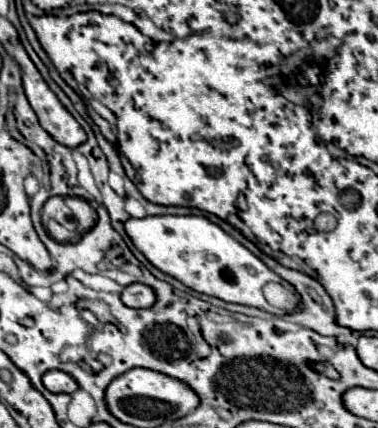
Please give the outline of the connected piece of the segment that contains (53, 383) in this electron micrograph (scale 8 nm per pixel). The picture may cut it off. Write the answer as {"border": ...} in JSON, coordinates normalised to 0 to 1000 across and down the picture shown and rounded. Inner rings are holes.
{"border":[[[124,867],[114,876],[114,900],[135,914],[135,918],[198,918],[209,909],[209,900],[198,895],[198,886],[188,886],[188,876],[177,876],[172,867]]]}

